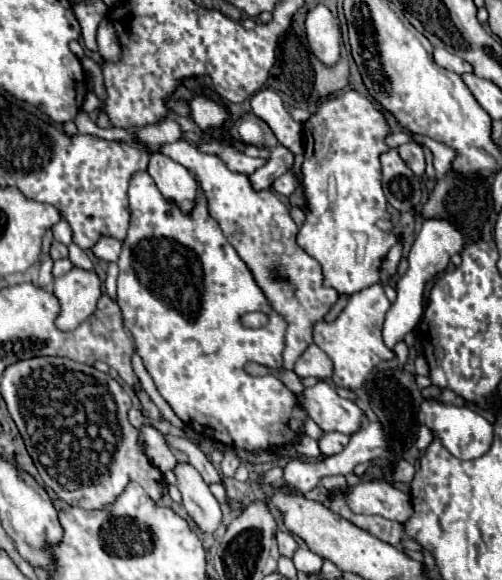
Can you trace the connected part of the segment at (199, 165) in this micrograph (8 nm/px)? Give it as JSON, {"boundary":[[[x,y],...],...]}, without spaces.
{"boundary":[[[178,139],[174,143],[160,143],[146,149],[168,155],[196,177],[198,187],[206,197],[210,217],[220,225],[228,243],[252,271],[252,277],[256,279],[256,285],[264,291],[264,297],[268,299],[272,311],[276,311],[288,323],[284,367],[292,369],[296,359],[312,343],[312,325],[324,319],[324,315],[336,303],[338,291],[332,287],[324,287],[320,263],[296,243],[296,235],[300,229],[292,221],[288,205],[284,205],[270,189],[254,193],[246,175],[232,173],[216,155],[200,153],[184,139]]]}

